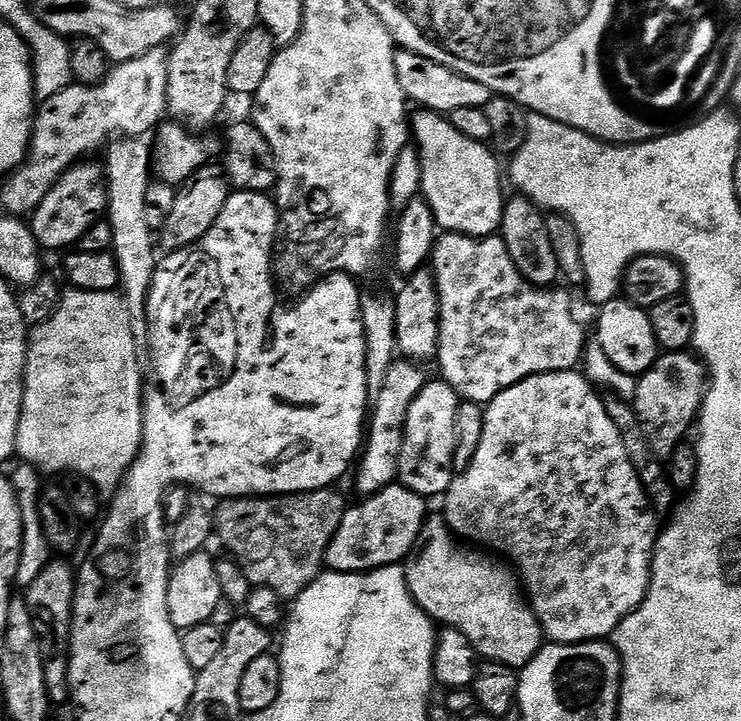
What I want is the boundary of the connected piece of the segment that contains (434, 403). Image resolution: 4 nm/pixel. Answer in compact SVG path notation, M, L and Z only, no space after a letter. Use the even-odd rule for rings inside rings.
M429 379L425 383L418 398L414 398L410 406L410 414L406 414L398 477L399 483L404 487L425 498L443 497L452 485L454 469L457 467L456 423L460 420L462 401L443 379L435 379Z

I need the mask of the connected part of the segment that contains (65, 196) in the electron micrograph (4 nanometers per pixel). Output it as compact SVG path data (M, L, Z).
M77 162L64 171L42 198L36 211L31 213L30 227L41 249L68 247L71 249L79 245L82 237L92 229L98 217L107 209L108 196L104 193L101 169L88 163L92 162Z

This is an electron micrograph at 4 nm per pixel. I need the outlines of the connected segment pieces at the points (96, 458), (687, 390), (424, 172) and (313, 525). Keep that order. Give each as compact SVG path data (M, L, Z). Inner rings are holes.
M69 287L61 295L56 311L43 324L35 325L28 342L28 369L24 371L24 401L22 402L22 414L18 426L18 438L16 450L19 459L29 460L36 468L44 472L76 472L77 477L91 482L96 491L101 494L115 493L124 481L124 475L136 460L140 452L140 444L144 441L144 399L145 385L140 385L140 364L136 361L136 344L138 337L132 332L130 314L124 305L123 295L115 292L91 292L81 288Z
M691 351L664 352L657 356L654 366L646 370L644 375L637 379L637 392L630 401L632 408L636 411L636 420L642 426L642 434L646 434L646 442L650 450L658 459L668 462L672 459L677 447L685 443L684 435L693 431L700 415L700 408L704 404L704 396L708 393L709 386L708 369L703 360Z
M427 110L417 113L417 116L413 115L410 120L410 136L416 151L420 153L420 190L430 210L434 210L437 229L457 232L463 236L497 235L506 199L504 184L500 181L501 161L497 153L488 144L479 144L466 138L466 134L458 134L447 115Z
M335 487L319 488L313 492L289 492L287 496L242 496L228 498L214 512L214 532L228 547L227 555L242 566L246 578L257 588L269 588L284 601L295 601L297 596L315 582L325 567L324 555L342 522L346 511L344 496Z

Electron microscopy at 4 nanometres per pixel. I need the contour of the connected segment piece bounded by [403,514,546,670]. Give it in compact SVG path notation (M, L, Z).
M432 514L425 519L416 545L412 547L403 569L408 589L416 605L437 625L462 630L462 634L470 638L470 646L474 646L477 657L519 670L525 668L539 654L540 649L545 647L544 631L540 629L538 618L533 614L522 591L517 573L507 563L461 542L456 533L448 527L443 515Z

